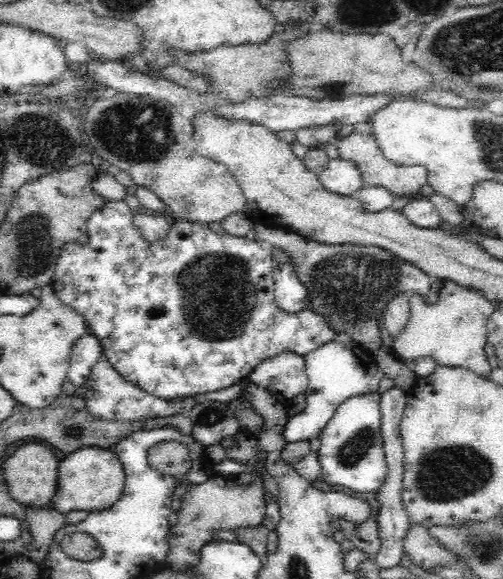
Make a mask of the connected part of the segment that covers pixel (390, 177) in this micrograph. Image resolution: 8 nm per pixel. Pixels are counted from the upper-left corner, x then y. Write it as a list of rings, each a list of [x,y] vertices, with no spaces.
[[[350,132],[342,140],[335,144],[340,159],[352,160],[362,176],[365,186],[384,187],[393,197],[405,195],[419,196],[421,187],[427,181],[427,171],[424,166],[398,166],[398,164],[390,162],[379,149],[379,145],[375,141],[372,134]]]

